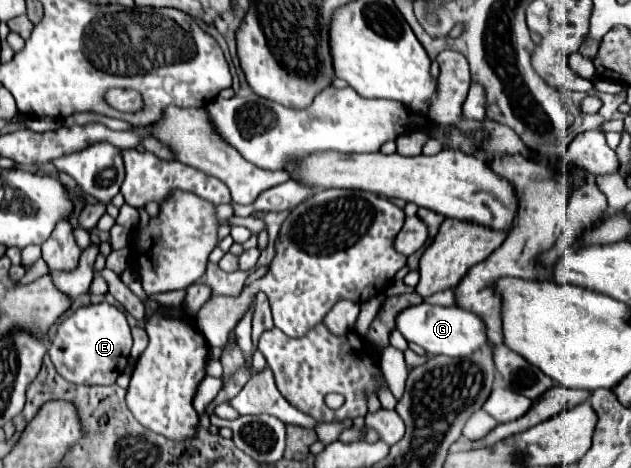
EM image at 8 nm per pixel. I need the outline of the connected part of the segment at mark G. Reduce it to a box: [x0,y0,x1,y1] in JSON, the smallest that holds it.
[397,302,489,358]

